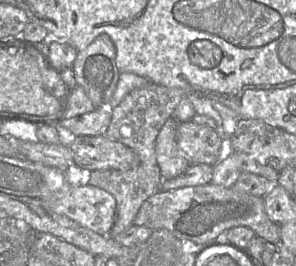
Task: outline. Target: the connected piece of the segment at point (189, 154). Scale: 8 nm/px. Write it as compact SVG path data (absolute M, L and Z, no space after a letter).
M193 121L178 124L176 143L191 165L215 165L224 146L224 141L214 129Z

